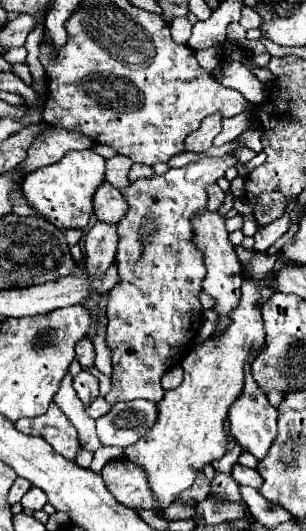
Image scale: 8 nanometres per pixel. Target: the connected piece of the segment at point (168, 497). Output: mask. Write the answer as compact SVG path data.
M245 279L241 293L241 301L231 313L233 323L221 335L213 335L195 347L181 361L181 367L185 369L183 383L173 391L165 391L163 401L157 403L157 423L147 429L147 433L135 445L125 449L125 457L131 463L143 467L147 473L147 483L155 497L157 515L161 515L161 511L167 509L167 505L171 505L179 493L191 489L207 463L213 463L227 453L223 421L229 407L235 403L237 393L243 389L245 357L249 351L261 351L263 347L265 331L257 303L265 303L273 289L247 283Z

